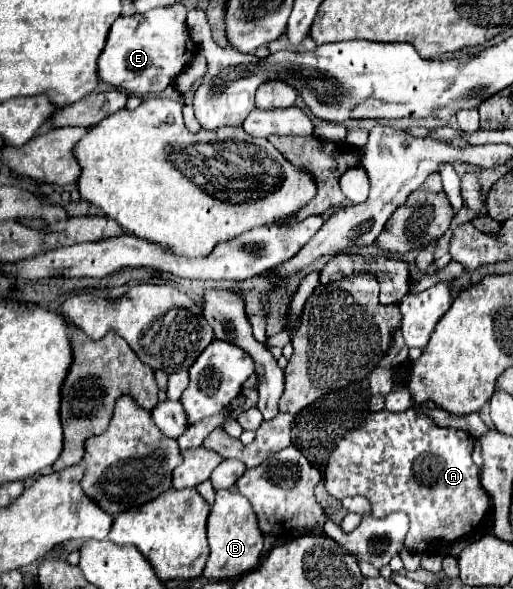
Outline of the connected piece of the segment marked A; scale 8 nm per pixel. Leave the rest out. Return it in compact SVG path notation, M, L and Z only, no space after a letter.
M382 409L370 413L362 427L350 431L338 443L328 459L324 483L328 493L336 499L364 495L372 505L374 517L386 517L386 511L404 511L410 517L410 529L404 537L404 547L422 553L468 535L488 513L490 497L480 483L480 469L470 457L472 447L474 439L466 431L438 427L428 415L422 415L414 409L402 413Z

